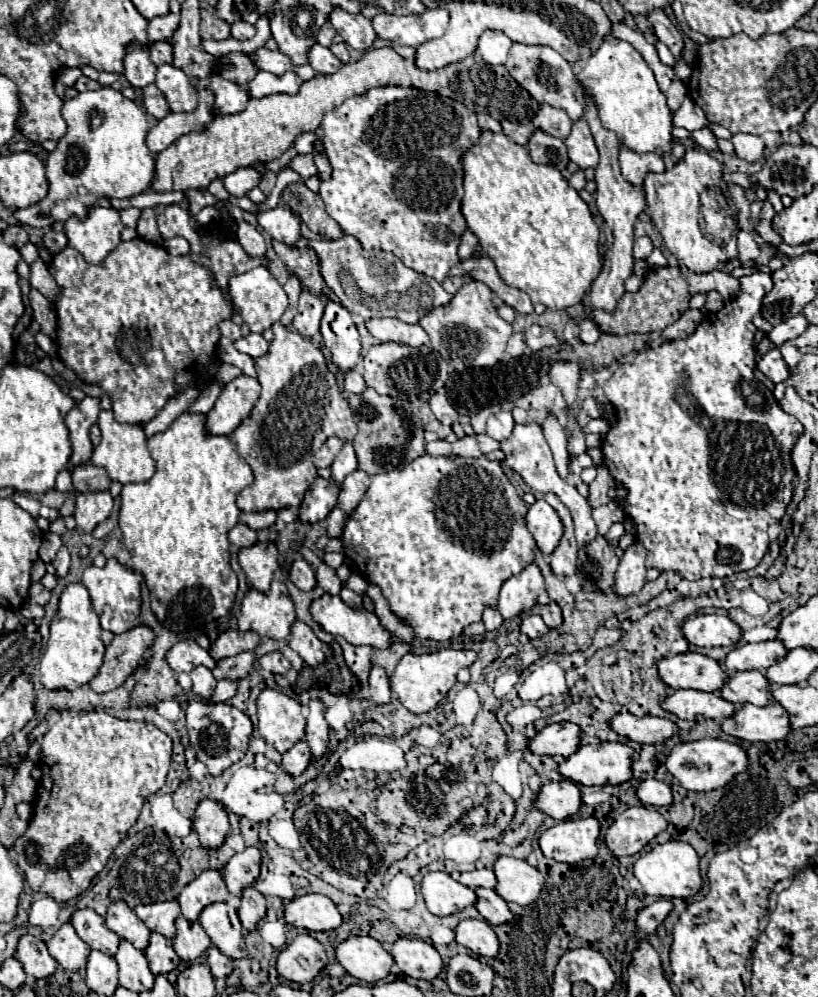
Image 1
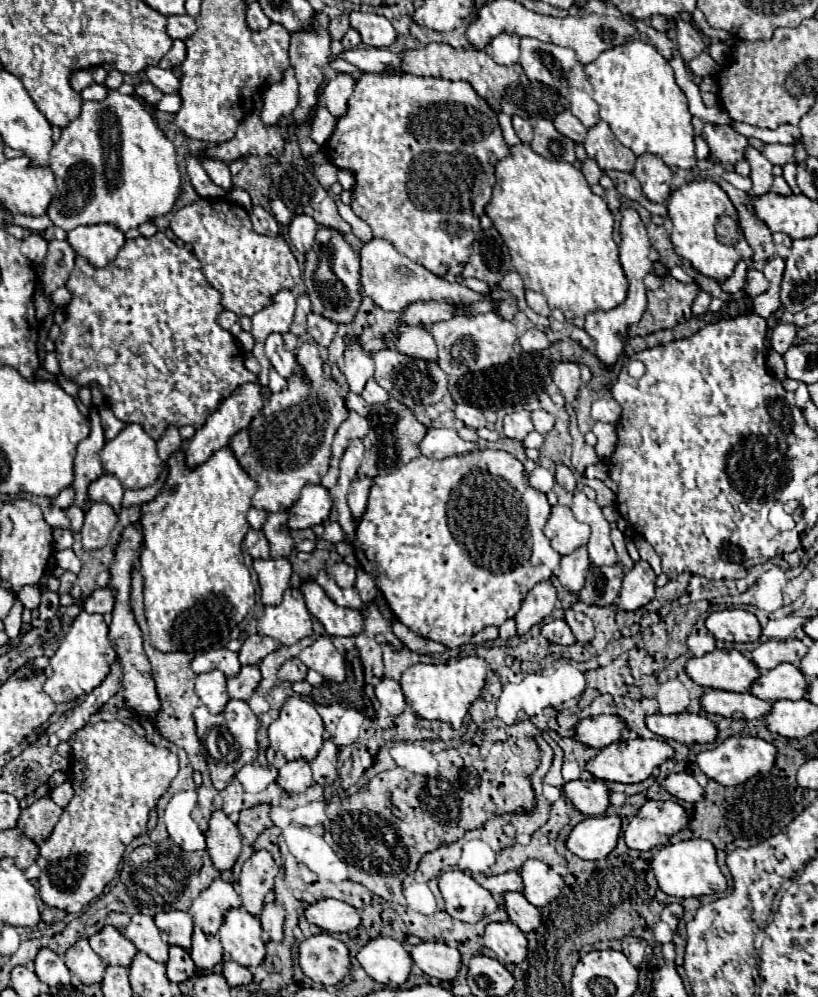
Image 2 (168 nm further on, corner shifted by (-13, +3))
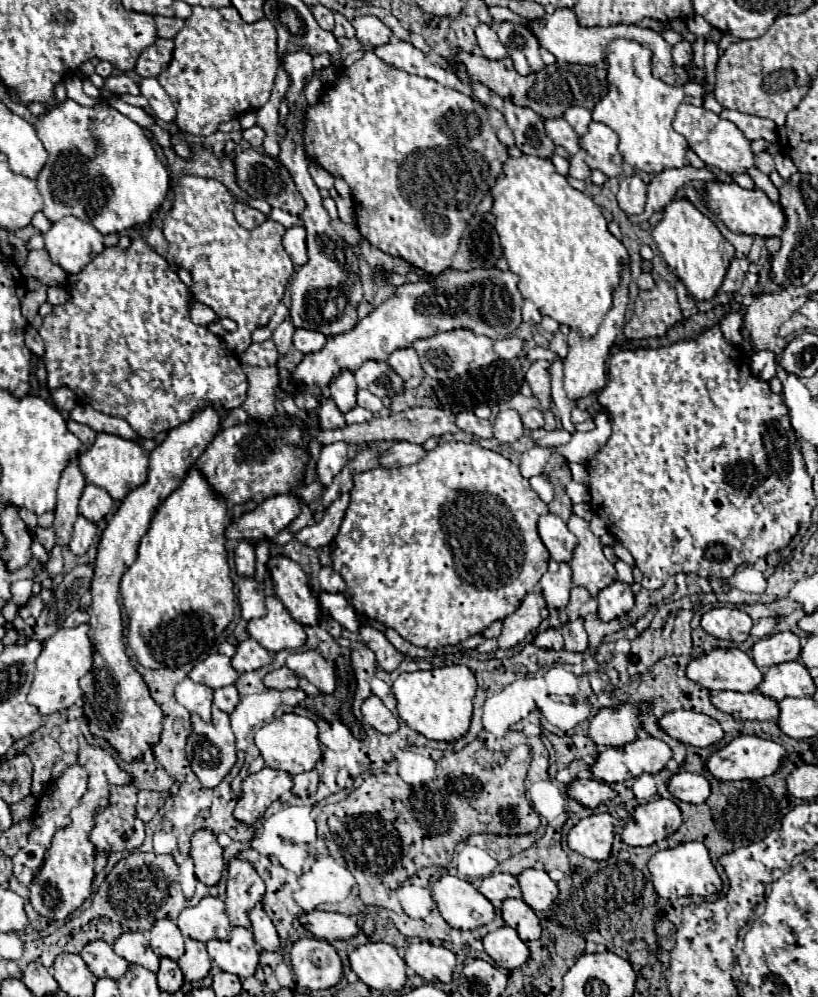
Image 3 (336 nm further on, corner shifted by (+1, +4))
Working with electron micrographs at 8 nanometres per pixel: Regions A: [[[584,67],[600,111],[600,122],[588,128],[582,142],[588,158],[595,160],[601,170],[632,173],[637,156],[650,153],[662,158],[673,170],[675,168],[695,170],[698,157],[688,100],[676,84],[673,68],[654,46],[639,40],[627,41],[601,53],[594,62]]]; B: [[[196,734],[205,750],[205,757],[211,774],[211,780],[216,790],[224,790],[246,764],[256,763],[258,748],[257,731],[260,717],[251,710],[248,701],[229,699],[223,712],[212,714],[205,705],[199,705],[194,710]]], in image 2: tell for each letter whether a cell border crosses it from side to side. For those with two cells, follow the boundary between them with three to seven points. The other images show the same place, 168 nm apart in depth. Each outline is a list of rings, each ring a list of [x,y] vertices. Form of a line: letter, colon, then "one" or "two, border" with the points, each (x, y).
A: two, border (600, 121), (604, 121), (611, 132), (637, 155)
B: one

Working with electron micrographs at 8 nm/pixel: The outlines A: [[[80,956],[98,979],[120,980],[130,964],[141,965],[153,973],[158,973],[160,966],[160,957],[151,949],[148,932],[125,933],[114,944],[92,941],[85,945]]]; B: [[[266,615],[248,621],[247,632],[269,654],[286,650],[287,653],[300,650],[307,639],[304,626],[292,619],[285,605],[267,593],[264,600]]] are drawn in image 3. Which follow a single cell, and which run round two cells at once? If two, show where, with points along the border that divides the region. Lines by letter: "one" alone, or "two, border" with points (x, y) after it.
A: two, border (112, 944), (112, 948), (130, 963)
B: one

